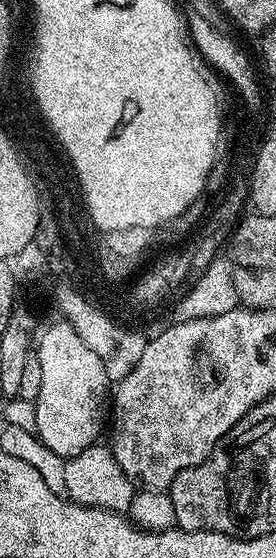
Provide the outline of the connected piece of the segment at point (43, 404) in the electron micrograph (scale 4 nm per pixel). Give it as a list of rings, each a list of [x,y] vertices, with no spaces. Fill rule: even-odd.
[[[56,320],[53,326],[44,330],[44,335],[39,335],[38,345],[35,347],[39,363],[42,366],[42,386],[39,389],[38,398],[34,403],[36,409],[36,426],[34,433],[36,437],[54,452],[65,460],[77,456],[83,449],[97,445],[100,429],[106,426],[106,407],[110,402],[110,379],[106,368],[102,368],[102,360],[89,346],[84,346],[86,341],[80,342],[80,334],[70,323],[63,320]]]

